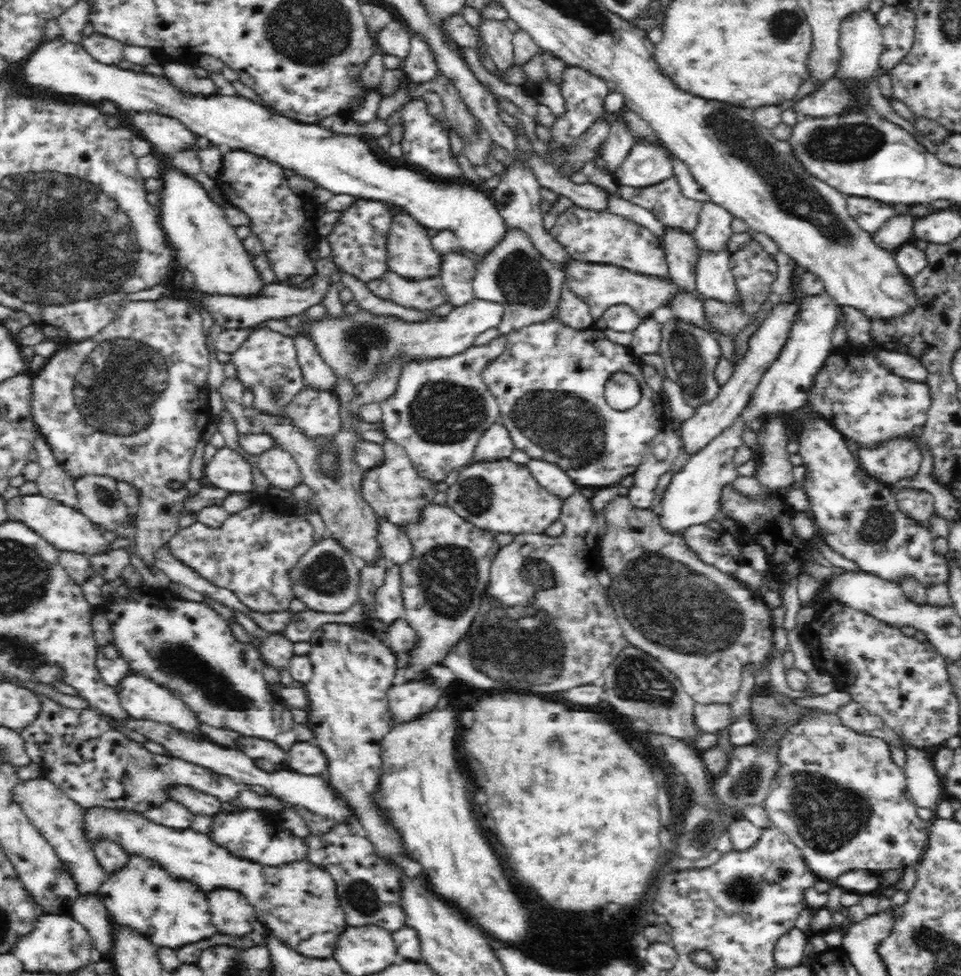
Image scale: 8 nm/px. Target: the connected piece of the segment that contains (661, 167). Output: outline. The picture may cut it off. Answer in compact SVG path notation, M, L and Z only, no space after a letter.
M636 134L635 144L612 172L618 185L648 186L674 175L675 160L662 140L652 134Z

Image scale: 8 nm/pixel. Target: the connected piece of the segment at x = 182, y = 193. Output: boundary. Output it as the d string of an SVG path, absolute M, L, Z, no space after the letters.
M167 164L161 177L164 186L159 208L160 222L175 248L174 258L192 272L200 291L208 296L264 296L269 284L264 282L254 258L244 249L242 239L238 239L235 227L226 221L222 208L208 197L206 189L192 177L180 174Z

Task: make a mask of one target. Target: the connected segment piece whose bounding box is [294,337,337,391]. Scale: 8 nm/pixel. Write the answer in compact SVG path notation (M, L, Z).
M294 337L294 339L305 386L318 391L330 391L337 381L332 369L322 361L322 357L318 355L308 337Z

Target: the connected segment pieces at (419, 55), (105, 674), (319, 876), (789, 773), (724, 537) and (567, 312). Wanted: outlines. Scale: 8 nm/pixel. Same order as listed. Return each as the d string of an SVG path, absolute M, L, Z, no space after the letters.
M411 38L410 51L405 55L402 71L407 78L423 84L440 76L432 55L419 38Z
M113 641L108 642L104 647L97 647L95 665L102 680L109 685L118 684L118 680L129 668L128 659L124 658Z
M92 807L85 810L85 827L91 841L98 834L105 834L112 840L117 840L127 853L141 852L150 858L155 858L162 864L168 865L168 869L174 875L183 876L186 880L195 882L204 891L212 890L216 886L239 890L253 906L257 920L265 923L267 928L271 928L282 940L288 943L288 946L304 956L312 958L332 957L335 951L334 946L336 946L341 934L349 927L341 898L338 896L337 882L328 870L313 864L308 859L281 866L264 866L260 862L234 854L232 850L218 844L210 834L196 832L192 827L185 829L170 828L152 822L149 818L144 818L137 811Z
M816 708L800 709L798 718L794 724L788 725L787 733L784 738L781 738L779 757L781 762L780 776L775 778L769 790L766 800L764 800L763 808L768 815L772 826L778 829L783 835L788 837L788 840L795 844L800 851L804 862L810 867L811 871L830 883L833 883L835 878L851 870L896 870L896 868L904 869L914 862L920 861L927 849L930 836L930 825L932 820L926 821L916 814L916 803L911 798L911 794L907 789L903 768L899 768L892 757L890 756L889 745L877 736L871 734L860 734L853 728L842 724L838 713L826 712L817 710Z
M691 525L680 537L701 562L722 572L733 574L745 562L743 545L715 525Z
M568 288L562 292L556 320L576 330L585 329L595 322L590 305Z

